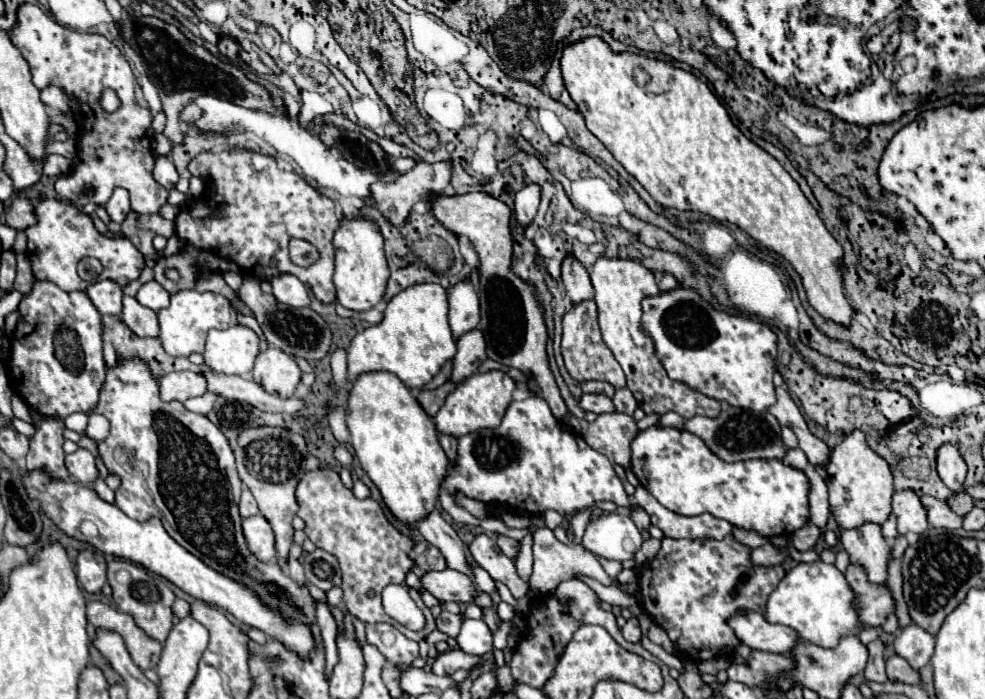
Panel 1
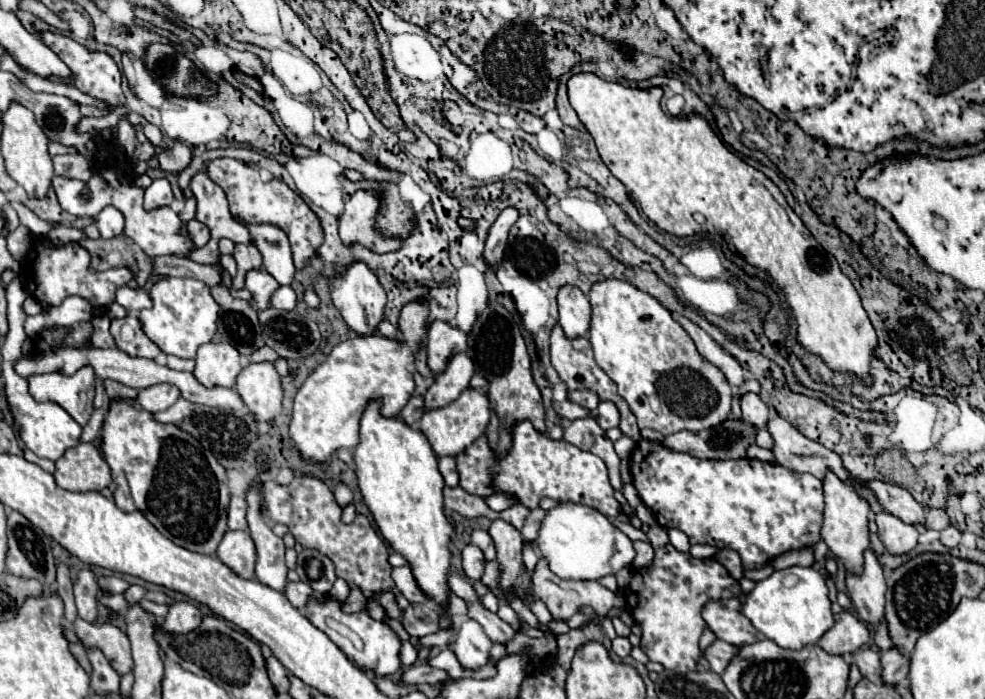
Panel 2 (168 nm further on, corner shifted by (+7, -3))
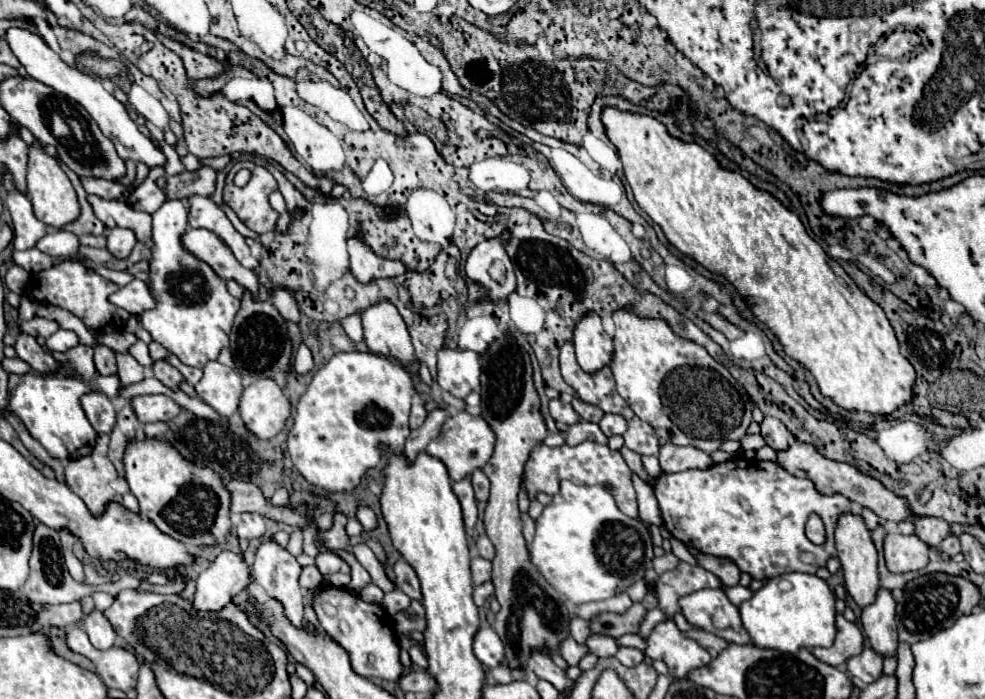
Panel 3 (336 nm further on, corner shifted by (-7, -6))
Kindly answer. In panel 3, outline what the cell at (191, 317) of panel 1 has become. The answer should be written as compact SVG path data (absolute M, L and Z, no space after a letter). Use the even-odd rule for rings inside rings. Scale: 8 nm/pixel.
M165 200L159 210L153 212L153 240L155 248L153 258L151 258L151 294L157 302L153 310L147 310L141 314L143 326L151 334L155 342L165 346L171 354L175 354L183 364L203 368L209 360L215 360L221 352L223 346L229 344L229 332L233 326L233 318L239 310L239 300L227 292L225 282L201 260L197 260L193 254L189 254L181 246L181 234L187 228L187 208L183 206L181 200Z

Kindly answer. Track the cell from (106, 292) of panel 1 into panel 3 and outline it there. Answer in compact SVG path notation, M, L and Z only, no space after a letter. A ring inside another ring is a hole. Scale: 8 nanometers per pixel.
M35 316L35 318L29 320L29 322L21 322L21 324L19 324L19 330L27 332L27 334L33 334L33 336L45 336L45 338L49 338L51 334L55 334L55 332L59 330L59 322Z

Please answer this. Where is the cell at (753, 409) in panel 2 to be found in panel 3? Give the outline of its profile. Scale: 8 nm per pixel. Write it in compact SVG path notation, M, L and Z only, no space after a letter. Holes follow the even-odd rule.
M765 416L761 422L761 436L765 442L775 450L785 450L791 444L791 432L787 432L785 424L781 420L775 420L773 416Z

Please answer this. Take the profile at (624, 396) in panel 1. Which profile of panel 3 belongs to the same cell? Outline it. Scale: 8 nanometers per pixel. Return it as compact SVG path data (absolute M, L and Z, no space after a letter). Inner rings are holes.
M605 414L599 422L601 430L605 432L605 436L613 436L613 434L623 434L627 430L627 420L623 420L623 416L619 414Z

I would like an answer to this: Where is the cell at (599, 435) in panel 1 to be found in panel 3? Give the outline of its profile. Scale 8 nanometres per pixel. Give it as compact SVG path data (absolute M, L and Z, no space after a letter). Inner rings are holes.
M577 422L573 426L569 426L569 430L565 432L565 442L569 446L575 446L575 444L581 444L585 440L593 440L593 442L599 442L599 444L607 444L607 436L601 432L599 424L593 424L593 422Z

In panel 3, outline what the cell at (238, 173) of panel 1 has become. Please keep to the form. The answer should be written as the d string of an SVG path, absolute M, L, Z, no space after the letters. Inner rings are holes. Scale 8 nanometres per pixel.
M237 162L225 178L223 200L235 210L235 214L247 228L255 232L271 232L277 220L277 212L269 204L271 192L273 192L273 176L267 168L253 162ZM241 168L247 168L251 172L251 180L247 186L237 188L233 184L233 176Z

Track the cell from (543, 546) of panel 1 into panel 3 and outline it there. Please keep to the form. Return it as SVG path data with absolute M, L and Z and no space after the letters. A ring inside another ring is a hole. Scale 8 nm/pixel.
M575 614L575 616L571 618L571 636L573 636L579 644L585 642L585 638L587 638L587 624L591 624L591 620L595 620L595 616L589 618L589 620L585 620L585 618L581 618L579 614Z

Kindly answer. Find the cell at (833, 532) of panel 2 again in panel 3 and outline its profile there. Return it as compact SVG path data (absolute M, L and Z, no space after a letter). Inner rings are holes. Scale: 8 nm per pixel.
M843 512L835 528L835 542L837 542L837 556L841 560L843 574L845 574L847 592L853 596L857 606L863 608L875 600L875 594L879 588L879 570L877 570L879 556L877 556L877 548L873 544L869 528L865 526L863 516L853 514L853 512Z

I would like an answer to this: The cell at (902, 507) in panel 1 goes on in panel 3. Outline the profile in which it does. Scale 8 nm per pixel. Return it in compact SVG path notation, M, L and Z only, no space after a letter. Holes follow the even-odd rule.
M887 534L885 560L887 560L887 568L891 572L921 570L929 562L929 548L915 534L911 534L911 536Z

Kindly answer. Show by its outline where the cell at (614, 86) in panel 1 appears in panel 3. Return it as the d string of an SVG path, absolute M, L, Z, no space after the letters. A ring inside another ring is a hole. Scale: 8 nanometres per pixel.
M607 106L603 108L601 112L601 122L605 126L605 132L607 132L607 138L613 142L613 146L617 148L619 152L619 158L623 162L623 174L633 190L633 196L637 200L637 204L651 216L653 222L657 222L665 236L669 238L669 242L683 254L689 254L691 258L695 258L697 262L701 262L707 270L711 272L719 272L723 276L727 276L729 282L733 282L733 286L739 290L739 294L747 296L751 302L753 302L753 312L757 318L761 318L773 332L775 336L781 340L783 348L785 348L785 354L795 358L797 362L801 362L803 366L807 366L813 374L813 378L817 380L823 396L829 396L837 406L841 408L847 408L847 410L859 410L859 412L871 412L871 414L891 414L893 410L897 410L899 406L903 406L905 402L911 400L911 394L913 394L913 382L915 382L915 370L913 366L907 362L905 356L901 356L899 352L899 342L895 338L895 332L885 316L885 312L879 308L879 304L875 304L865 292L859 290L859 286L851 280L851 276L829 256L829 262L827 262L827 252L807 234L803 222L799 220L799 216L791 210L787 210L771 192L767 190L761 190L757 186L753 186L747 178L743 178L739 172L735 170L727 170L723 168L717 158L713 154L709 154L705 148L701 148L699 144L695 142L683 142L675 136L669 134L669 130L665 128L663 122L659 122L657 118L653 116L645 116L645 114L639 114L639 112L623 112L615 106Z

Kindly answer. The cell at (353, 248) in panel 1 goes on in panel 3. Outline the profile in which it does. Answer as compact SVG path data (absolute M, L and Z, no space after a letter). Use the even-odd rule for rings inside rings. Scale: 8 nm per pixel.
M381 300L379 304L365 308L361 318L365 342L371 352L397 360L403 366L411 366L411 374L419 370L419 360L415 358L407 326L399 316L399 310L389 300Z

